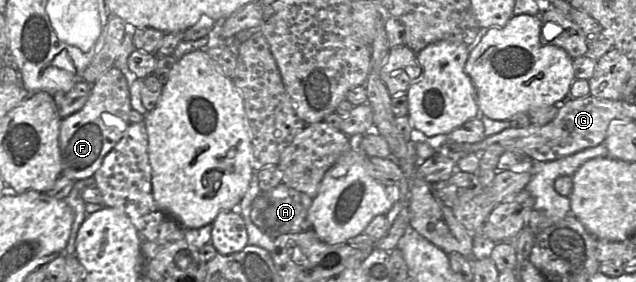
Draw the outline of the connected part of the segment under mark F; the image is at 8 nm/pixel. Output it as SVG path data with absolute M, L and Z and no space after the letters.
M112 67L92 84L85 105L79 111L61 120L59 132L61 175L73 181L93 177L104 157L125 134L130 124L131 110L127 78L121 70Z

